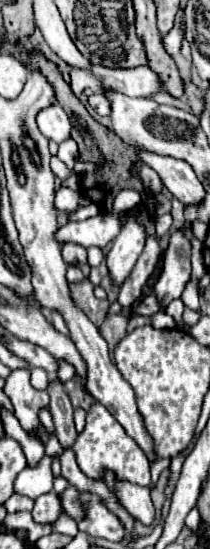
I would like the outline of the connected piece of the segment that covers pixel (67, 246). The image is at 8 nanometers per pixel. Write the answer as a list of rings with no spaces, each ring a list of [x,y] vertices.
[[[64,243],[62,257],[70,265],[80,265],[80,263],[86,263],[86,249],[82,245],[76,245],[76,243]]]

